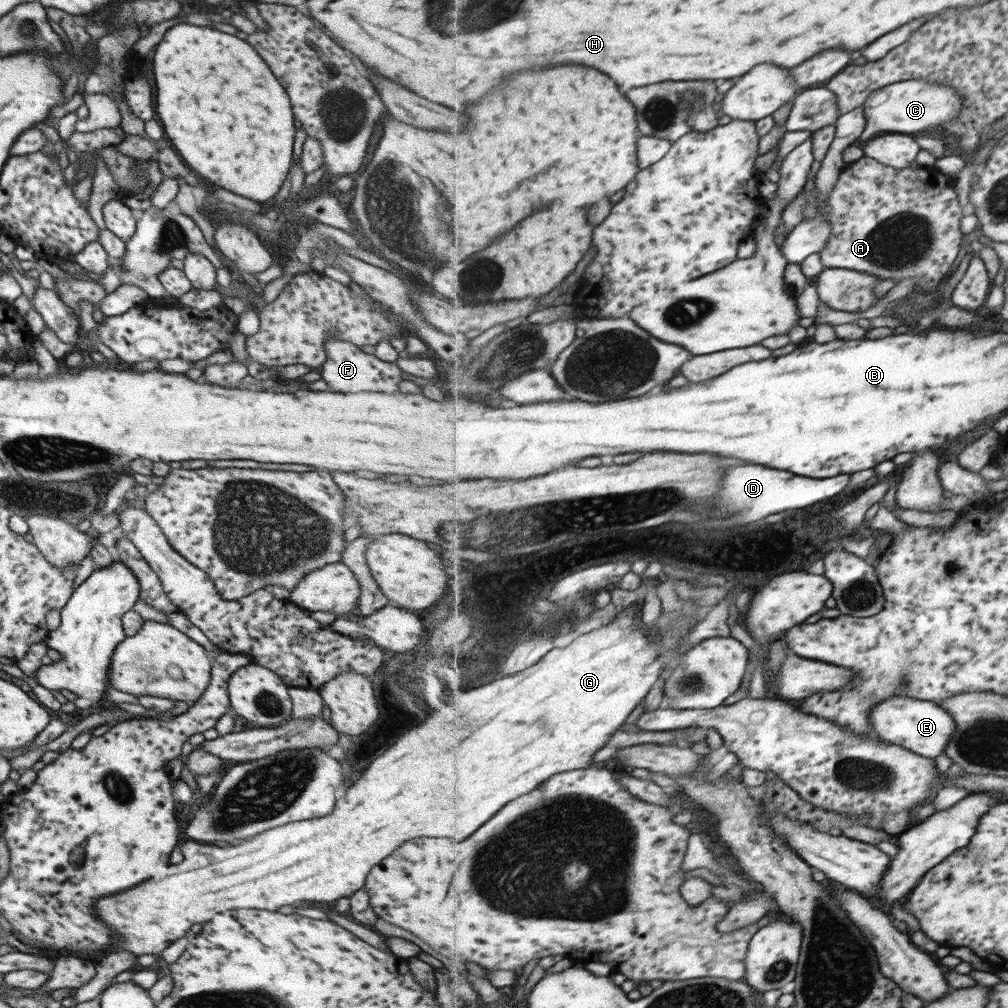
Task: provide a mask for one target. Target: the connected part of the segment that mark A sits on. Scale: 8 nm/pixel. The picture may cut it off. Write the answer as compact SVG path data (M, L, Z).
M861 157L858 161L849 165L841 174L839 180L835 183L834 189L827 198L827 220L831 223L832 233L830 234L826 247L820 252L822 263L826 268L846 268L857 272L871 273L882 279L892 278L898 284L903 278L915 277L915 291L933 292L938 289L943 280L949 276L951 264L955 262L955 258L961 254L961 243L963 242L963 232L961 232L961 218L966 214L965 208L961 208L959 204L959 196L954 188L955 178L951 178L939 171L936 166L929 168L920 166L917 170L907 167L905 169L892 168L890 165L882 164L871 157Z

